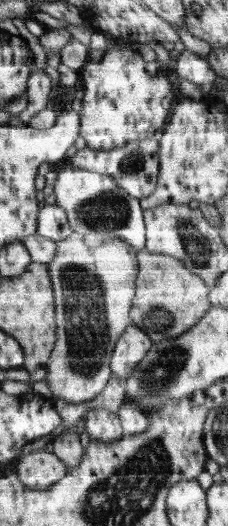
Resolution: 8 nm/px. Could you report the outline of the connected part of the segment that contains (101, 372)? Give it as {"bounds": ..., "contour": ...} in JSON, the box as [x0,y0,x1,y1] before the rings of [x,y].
{"bounds":[44,230,139,403],"contour":[[[91,230],[82,235],[74,231],[71,237],[57,244],[57,257],[47,265],[54,281],[58,337],[44,381],[54,397],[67,403],[85,403],[107,388],[112,376],[111,362],[116,345],[133,322],[131,307],[138,287],[139,256],[137,248],[113,230]]]}

